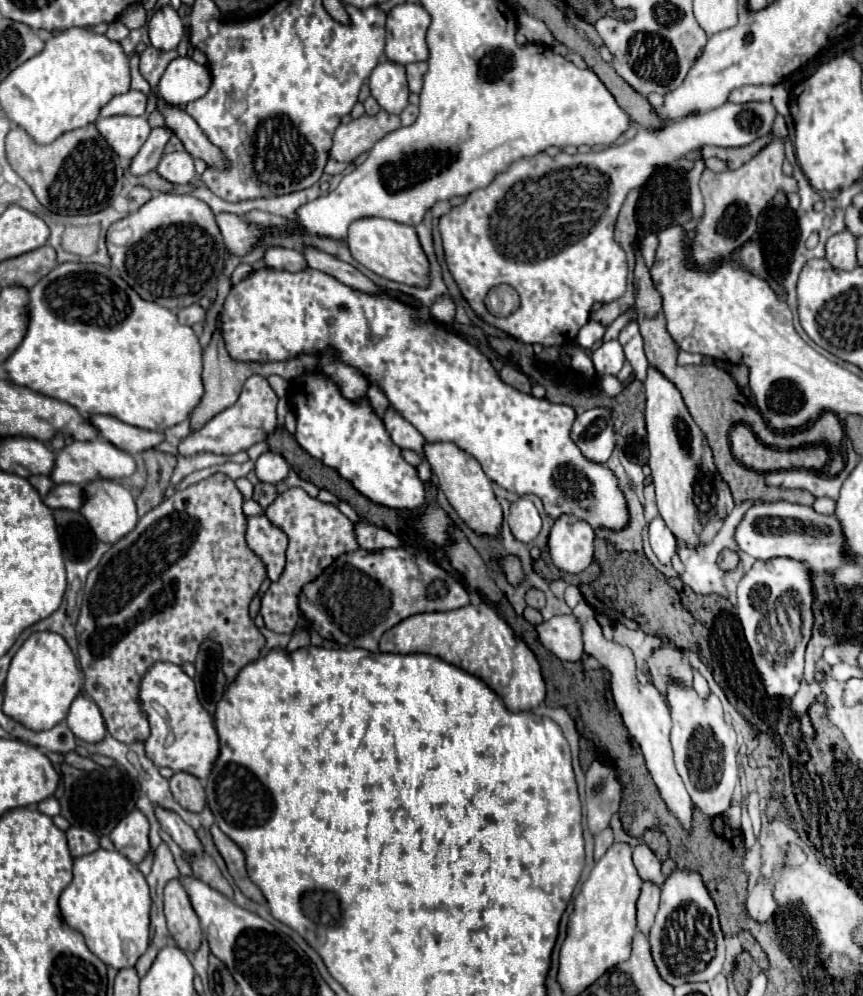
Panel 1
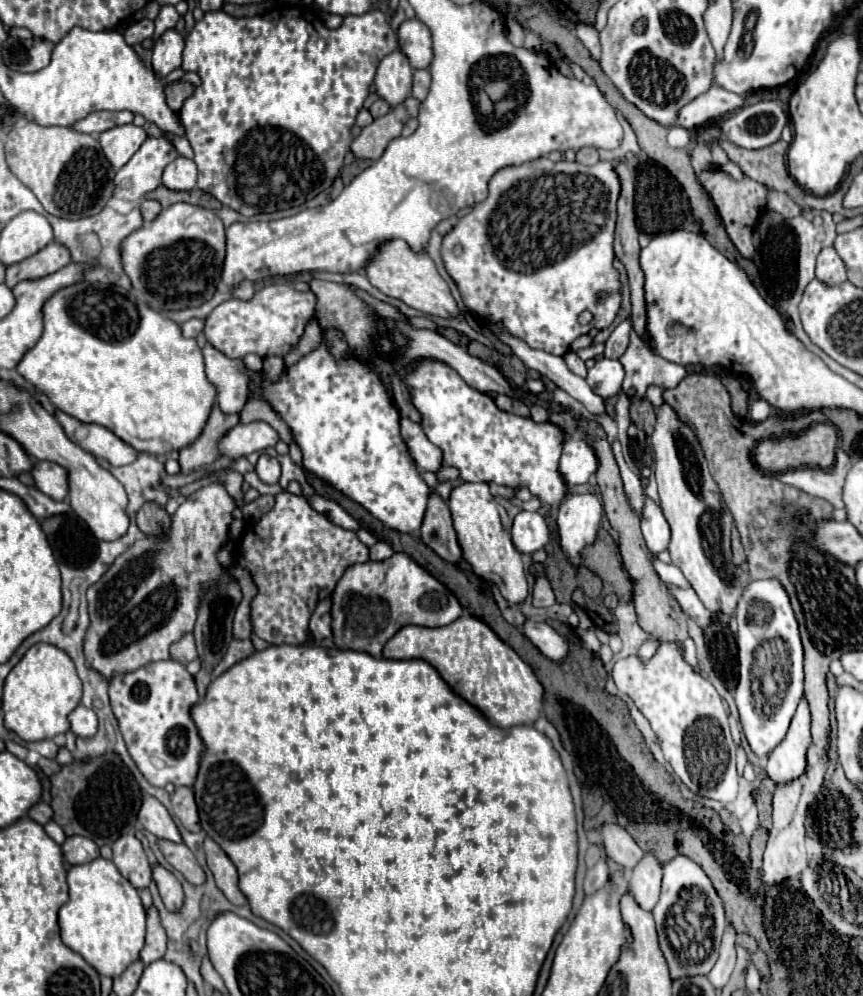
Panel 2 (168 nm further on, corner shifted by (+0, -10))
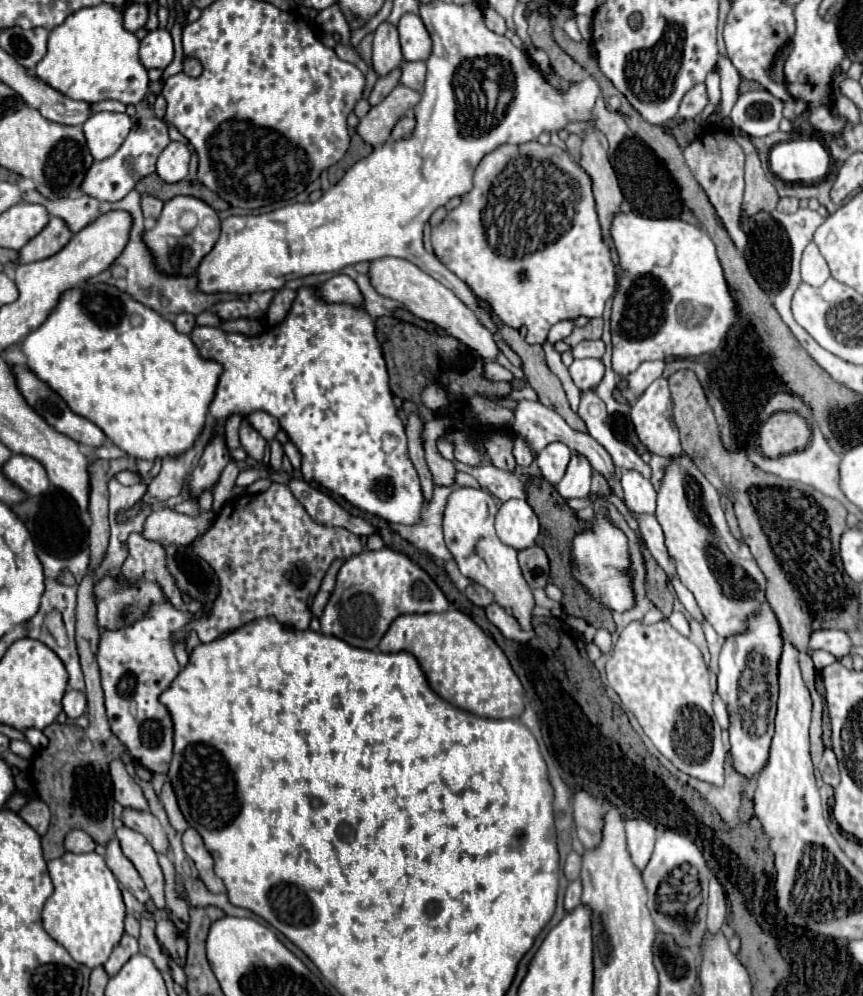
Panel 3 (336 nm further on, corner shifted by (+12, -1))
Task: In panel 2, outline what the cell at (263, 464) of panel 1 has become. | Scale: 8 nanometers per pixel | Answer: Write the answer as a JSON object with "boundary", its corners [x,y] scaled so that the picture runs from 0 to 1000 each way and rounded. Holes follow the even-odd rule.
{"boundary":[[[309,456],[300,458],[300,464],[295,468],[298,478],[307,484],[307,486],[321,486],[326,480],[326,468],[321,464],[321,460],[314,460]]]}

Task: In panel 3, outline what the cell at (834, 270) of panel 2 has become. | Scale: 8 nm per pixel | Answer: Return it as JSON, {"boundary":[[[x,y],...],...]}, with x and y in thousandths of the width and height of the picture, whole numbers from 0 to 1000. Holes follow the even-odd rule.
{"boundary":[[[937,244],[935,250],[930,252],[928,278],[930,278],[930,284],[942,286],[942,288],[954,286],[963,278],[958,262],[954,260],[954,256],[949,254],[949,248],[944,244]]]}

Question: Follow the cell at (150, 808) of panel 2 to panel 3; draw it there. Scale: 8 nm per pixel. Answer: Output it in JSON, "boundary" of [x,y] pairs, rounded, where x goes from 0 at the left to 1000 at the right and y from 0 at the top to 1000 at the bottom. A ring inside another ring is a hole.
{"boundary":[[[129,764],[126,776],[129,776],[129,784],[131,784],[133,804],[138,804],[143,810],[170,812],[170,804],[166,800],[166,794],[161,790],[161,786],[156,786],[156,782],[147,776],[143,764]]]}

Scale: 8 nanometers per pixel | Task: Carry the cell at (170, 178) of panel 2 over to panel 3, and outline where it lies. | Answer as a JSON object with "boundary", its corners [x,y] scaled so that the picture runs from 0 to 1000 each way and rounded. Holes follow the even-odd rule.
{"boundary":[[[198,142],[182,162],[182,176],[194,184],[205,184],[219,174],[219,148],[207,142]]]}

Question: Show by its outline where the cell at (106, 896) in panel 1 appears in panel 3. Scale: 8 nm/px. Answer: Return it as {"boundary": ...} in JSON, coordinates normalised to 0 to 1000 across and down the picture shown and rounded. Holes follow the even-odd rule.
{"boundary":[[[78,854],[73,860],[54,864],[54,872],[64,895],[50,913],[50,933],[75,951],[92,969],[101,969],[103,973],[119,969],[145,937],[143,923],[147,913],[133,879],[112,856],[89,858]]]}

